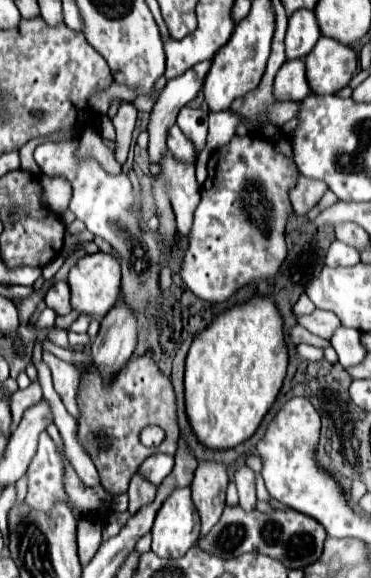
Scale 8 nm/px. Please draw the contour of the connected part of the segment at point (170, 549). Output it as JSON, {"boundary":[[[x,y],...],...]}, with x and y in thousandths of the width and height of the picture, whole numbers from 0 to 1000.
{"boundary":[[[512,843],[474,844],[431,877],[410,912],[410,953],[480,967],[539,929],[539,894],[512,863]]]}

